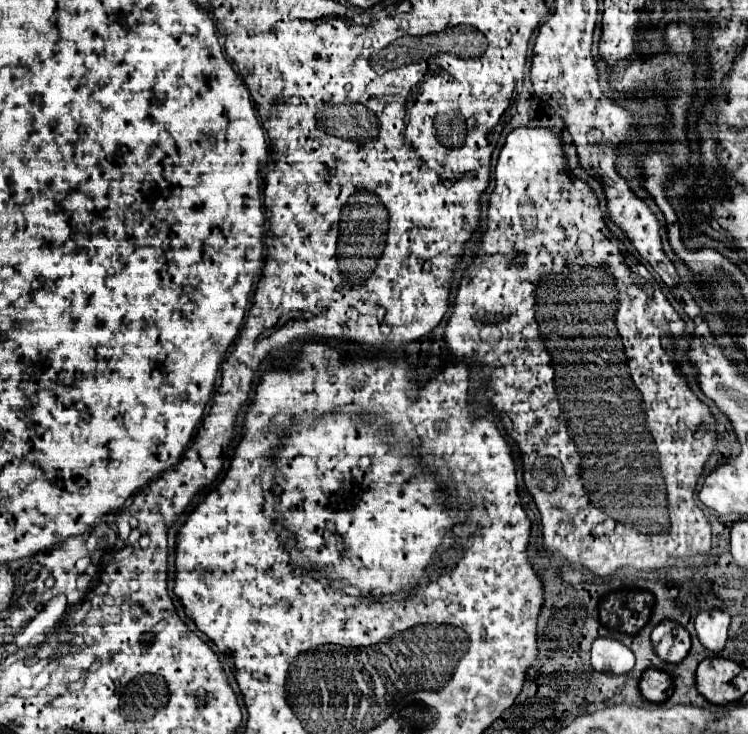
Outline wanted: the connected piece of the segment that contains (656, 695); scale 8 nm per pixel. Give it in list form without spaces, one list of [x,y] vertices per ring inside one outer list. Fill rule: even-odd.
[[[655,667],[647,669],[639,681],[641,695],[651,703],[663,703],[671,695],[671,689],[673,689],[671,677]]]

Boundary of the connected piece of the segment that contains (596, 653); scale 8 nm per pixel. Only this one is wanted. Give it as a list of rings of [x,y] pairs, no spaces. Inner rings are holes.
[[[599,637],[593,643],[591,649],[591,665],[599,673],[613,673],[613,675],[625,675],[633,669],[635,657],[629,647],[615,639]]]

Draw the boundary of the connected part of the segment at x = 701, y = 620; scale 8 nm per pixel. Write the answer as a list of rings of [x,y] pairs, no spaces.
[[[713,609],[707,613],[699,613],[695,619],[695,629],[701,645],[713,653],[725,649],[727,643],[727,629],[729,629],[729,613]]]

